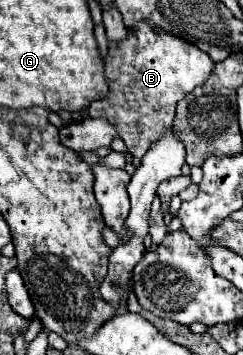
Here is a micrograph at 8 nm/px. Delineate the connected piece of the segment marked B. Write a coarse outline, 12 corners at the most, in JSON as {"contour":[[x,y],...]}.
{"contour":[[149,20],[109,42],[109,120],[133,158],[215,62]]}

